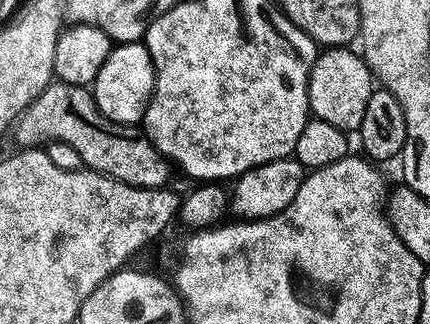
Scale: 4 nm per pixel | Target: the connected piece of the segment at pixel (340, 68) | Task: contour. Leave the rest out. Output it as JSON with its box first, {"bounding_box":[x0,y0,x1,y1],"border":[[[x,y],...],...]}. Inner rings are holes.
{"bounding_box":[307,49,373,133],"border":[[[351,49],[324,50],[322,52],[324,55],[315,64],[310,64],[307,76],[307,101],[310,114],[321,121],[329,121],[329,125],[339,127],[345,133],[350,132],[350,127],[351,130],[358,129],[361,125],[361,121],[365,117],[365,105],[369,101],[373,90],[371,70],[368,69],[366,63],[356,52],[354,55],[353,52],[347,50]]]}

